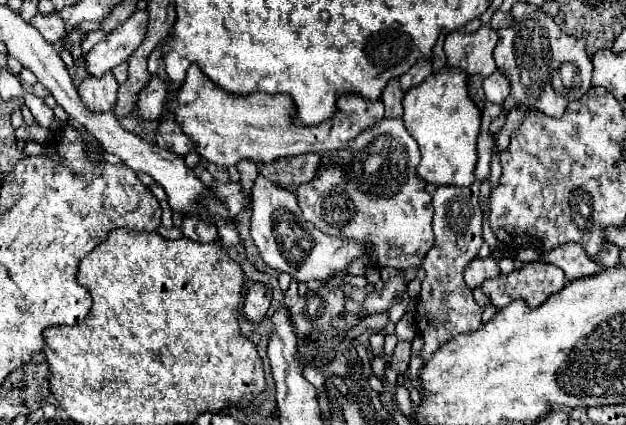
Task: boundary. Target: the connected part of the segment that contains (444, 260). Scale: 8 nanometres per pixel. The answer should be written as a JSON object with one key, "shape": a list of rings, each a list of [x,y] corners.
{"shape":[[[480,132],[478,134],[478,164],[474,170],[474,182],[470,186],[438,186],[432,194],[432,206],[434,206],[434,236],[436,244],[426,254],[422,268],[426,270],[426,280],[422,282],[422,292],[418,298],[418,310],[416,310],[416,322],[420,328],[420,334],[424,338],[424,348],[420,350],[420,356],[424,360],[430,360],[430,356],[446,344],[452,336],[460,332],[472,332],[480,328],[482,324],[482,308],[476,304],[472,290],[464,284],[462,272],[470,264],[472,258],[476,258],[478,248],[482,246],[482,210],[478,204],[480,186],[490,176],[490,160],[494,152],[494,136],[492,132]]]}

